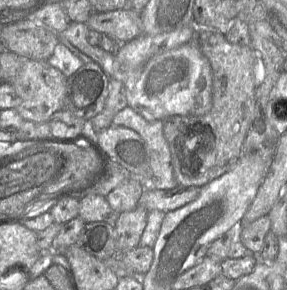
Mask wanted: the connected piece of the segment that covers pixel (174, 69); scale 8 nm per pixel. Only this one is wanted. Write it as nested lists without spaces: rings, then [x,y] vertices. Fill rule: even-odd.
[[[71,22],[58,34],[82,53],[97,62],[110,78],[120,80],[125,87],[127,106],[146,120],[164,120],[172,115],[202,116],[212,106],[212,72],[208,60],[202,55],[195,40],[152,56],[141,71],[124,71],[114,54],[92,46],[86,38],[88,27],[82,22]]]

